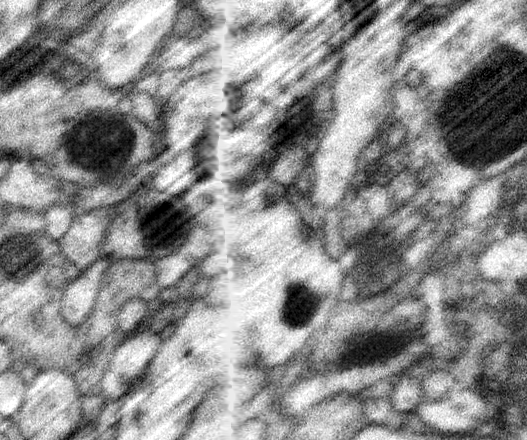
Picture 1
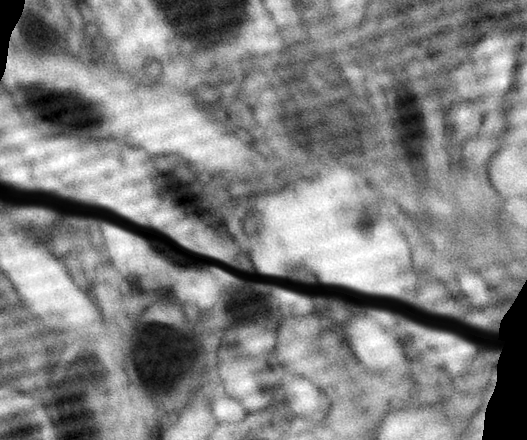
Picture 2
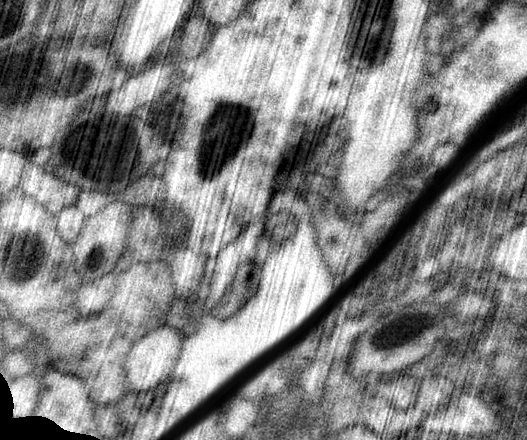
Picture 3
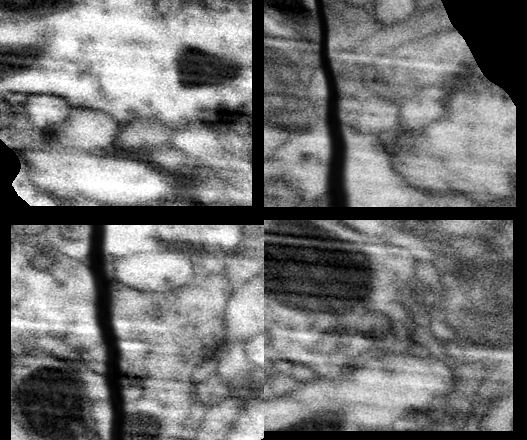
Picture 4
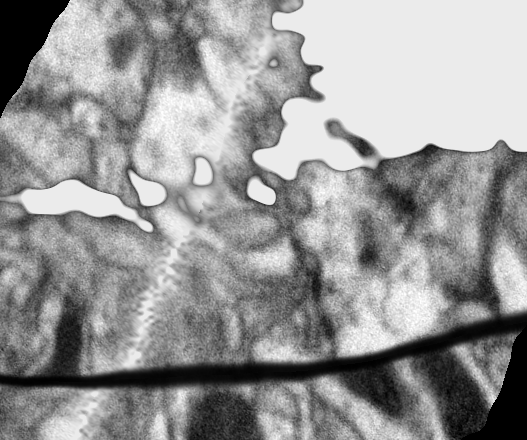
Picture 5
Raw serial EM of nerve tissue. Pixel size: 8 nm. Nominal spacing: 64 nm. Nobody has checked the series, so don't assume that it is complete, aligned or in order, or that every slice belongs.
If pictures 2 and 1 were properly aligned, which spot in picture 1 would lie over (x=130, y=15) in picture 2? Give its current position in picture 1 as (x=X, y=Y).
(x=460, y=48)

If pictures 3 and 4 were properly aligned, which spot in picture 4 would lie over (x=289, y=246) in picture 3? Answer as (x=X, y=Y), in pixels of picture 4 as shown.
(x=282, y=184)

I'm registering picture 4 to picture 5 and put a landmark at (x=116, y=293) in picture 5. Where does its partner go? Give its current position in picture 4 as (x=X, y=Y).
(x=292, y=55)

